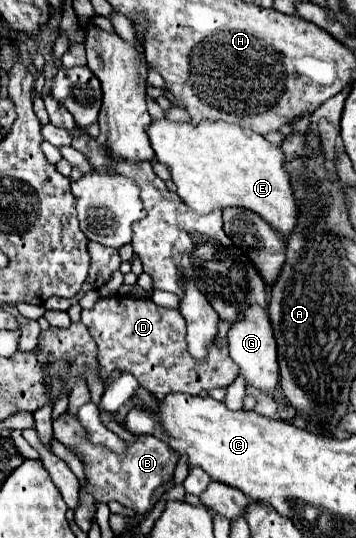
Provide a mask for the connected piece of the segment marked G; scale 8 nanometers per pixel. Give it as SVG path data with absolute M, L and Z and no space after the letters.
M251 305L243 315L243 321L231 325L229 329L229 355L239 365L239 375L245 379L247 387L257 389L259 393L273 395L279 383L279 365L277 365L277 349L271 333L271 323L267 317L267 309L259 309L259 305Z

